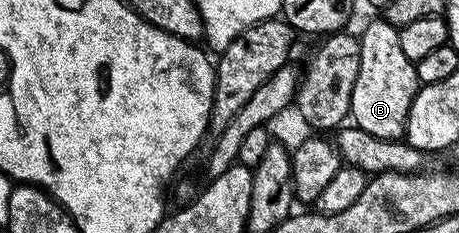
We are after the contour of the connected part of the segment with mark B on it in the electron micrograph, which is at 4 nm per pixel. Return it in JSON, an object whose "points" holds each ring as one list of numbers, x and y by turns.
{"points":[[378,17,358,35,360,45,360,73,352,89,350,119,353,126,381,139,402,139,406,134,408,113,418,88,418,68,400,46,399,28,384,17]]}

